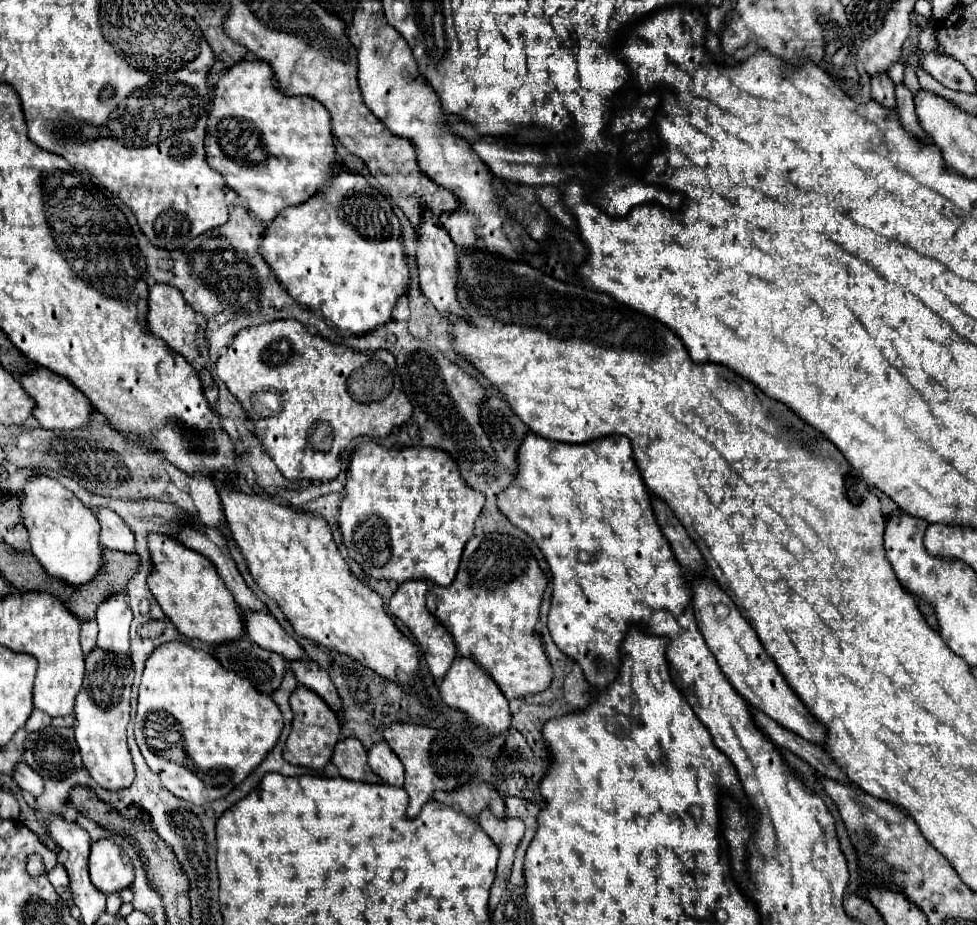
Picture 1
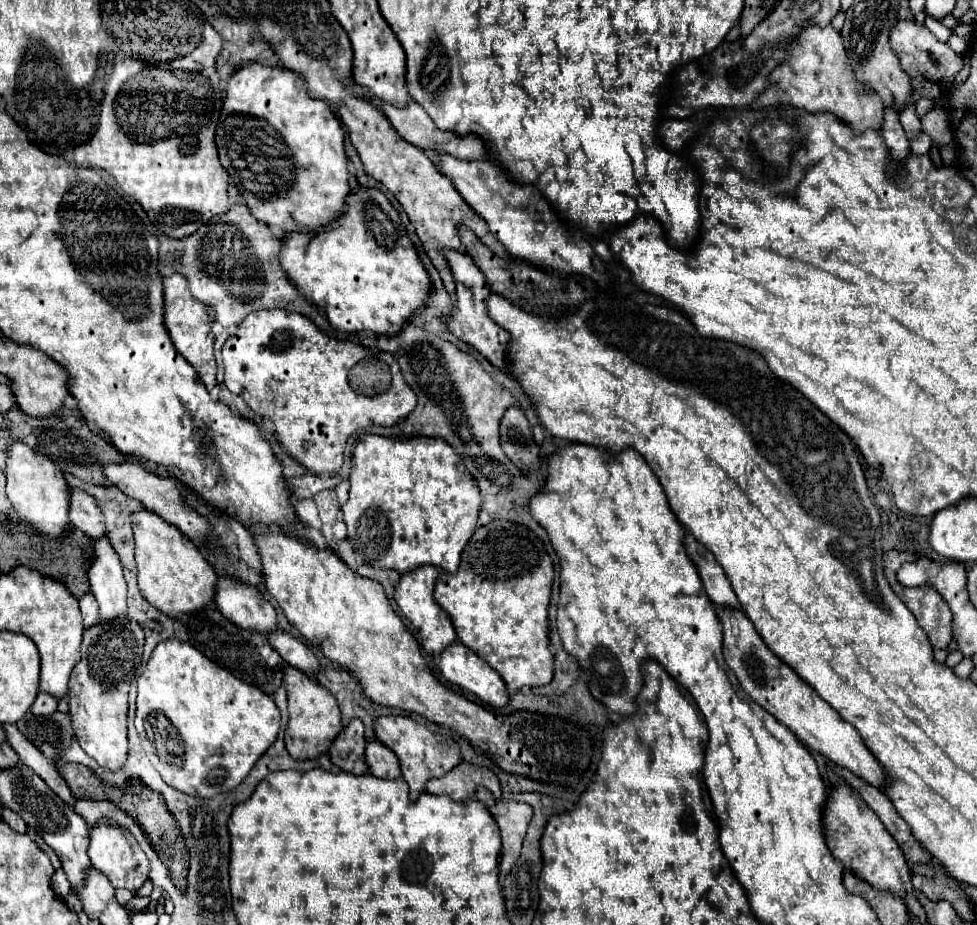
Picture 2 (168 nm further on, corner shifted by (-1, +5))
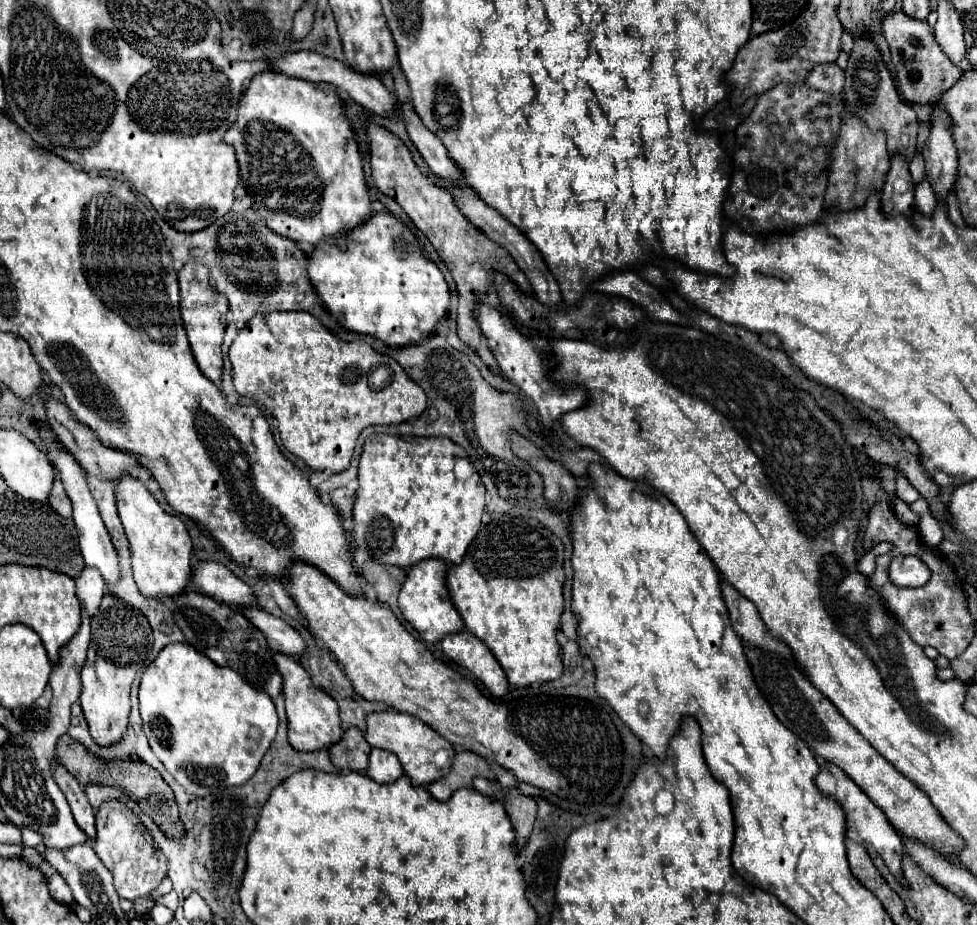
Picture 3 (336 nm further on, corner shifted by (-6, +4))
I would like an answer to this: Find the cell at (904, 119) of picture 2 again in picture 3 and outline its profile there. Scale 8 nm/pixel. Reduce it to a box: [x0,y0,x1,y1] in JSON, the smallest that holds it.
[909,151,925,183]

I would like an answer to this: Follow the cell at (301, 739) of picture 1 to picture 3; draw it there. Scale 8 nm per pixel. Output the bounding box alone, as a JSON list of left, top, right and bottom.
[275,655,343,751]

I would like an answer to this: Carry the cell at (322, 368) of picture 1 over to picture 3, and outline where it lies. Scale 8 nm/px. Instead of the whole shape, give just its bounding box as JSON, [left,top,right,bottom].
[229,311,425,473]

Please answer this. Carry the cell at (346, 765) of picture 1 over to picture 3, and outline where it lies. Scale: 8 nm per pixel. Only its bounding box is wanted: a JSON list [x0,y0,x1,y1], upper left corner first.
[329,727,371,773]

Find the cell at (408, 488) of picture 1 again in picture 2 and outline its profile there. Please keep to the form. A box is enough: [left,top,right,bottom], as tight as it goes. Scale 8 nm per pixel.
[342,434,480,574]

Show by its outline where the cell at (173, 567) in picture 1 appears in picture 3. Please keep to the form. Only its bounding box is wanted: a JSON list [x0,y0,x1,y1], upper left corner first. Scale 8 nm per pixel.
[117,477,193,599]

